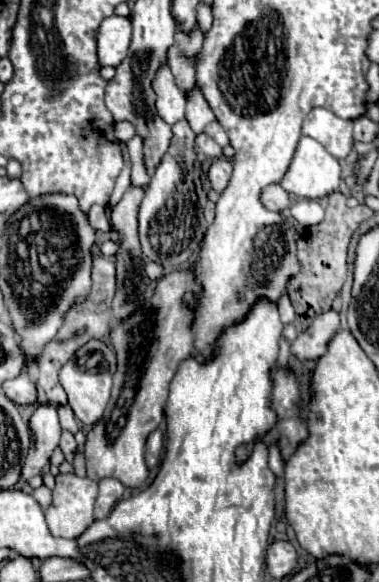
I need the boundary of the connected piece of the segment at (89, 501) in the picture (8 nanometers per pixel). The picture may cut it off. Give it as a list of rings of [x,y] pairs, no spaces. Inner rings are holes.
[[[59,473],[55,481],[53,503],[45,511],[47,525],[55,537],[79,537],[95,521],[93,507],[97,499],[97,481],[77,477],[75,473]]]

